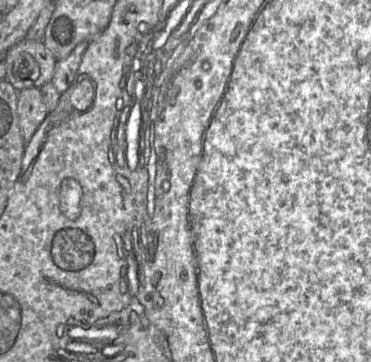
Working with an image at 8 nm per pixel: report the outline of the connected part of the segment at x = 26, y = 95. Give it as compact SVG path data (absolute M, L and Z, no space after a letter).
M27 88L18 92L17 115L25 147L47 114L47 107L39 88Z

